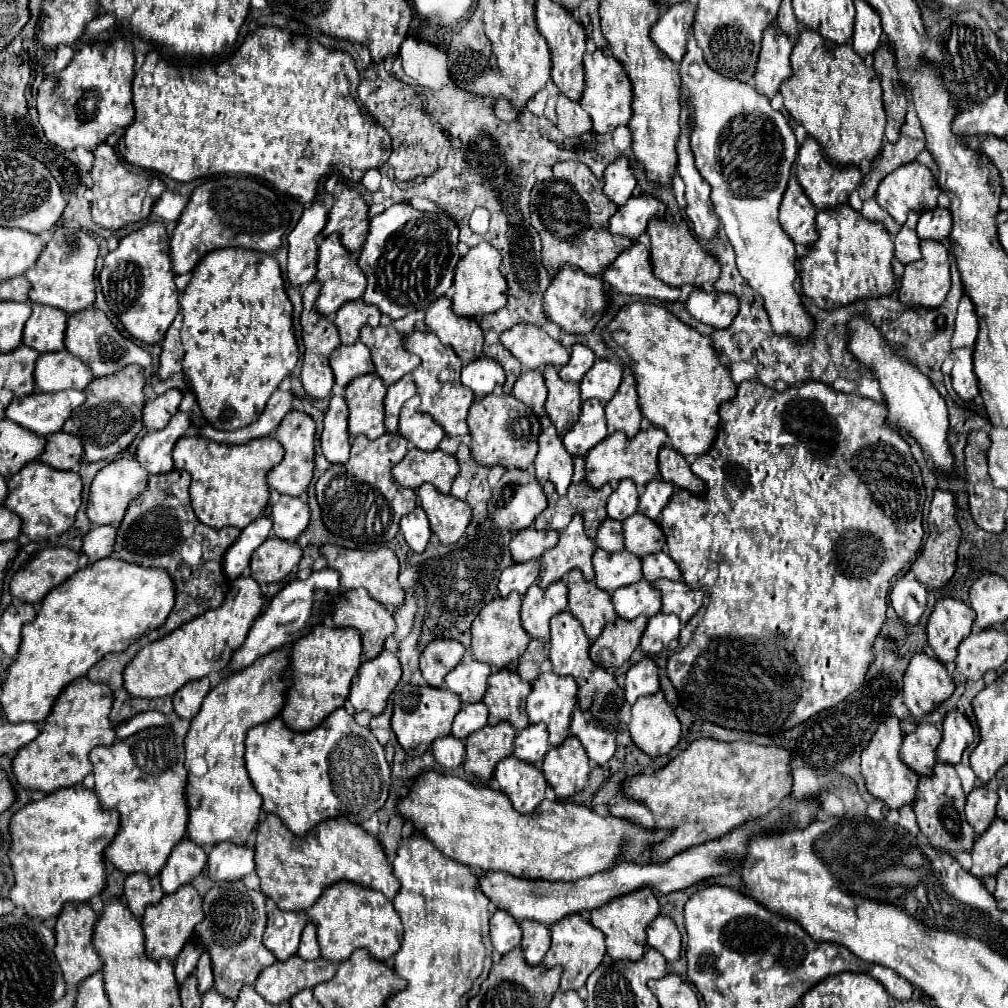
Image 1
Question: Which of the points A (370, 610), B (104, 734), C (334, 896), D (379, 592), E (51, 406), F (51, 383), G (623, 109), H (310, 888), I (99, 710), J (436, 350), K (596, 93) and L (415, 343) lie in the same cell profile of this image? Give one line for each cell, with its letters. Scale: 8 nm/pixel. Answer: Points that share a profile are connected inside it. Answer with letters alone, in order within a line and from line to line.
A
B I
C
D
E
F
G K
H
J L

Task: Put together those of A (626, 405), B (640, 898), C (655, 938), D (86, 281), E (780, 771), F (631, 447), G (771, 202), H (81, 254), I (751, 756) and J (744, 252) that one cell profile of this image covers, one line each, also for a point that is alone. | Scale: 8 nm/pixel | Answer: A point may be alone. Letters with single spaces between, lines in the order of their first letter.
A
B
C
D H
E I
F
G J

